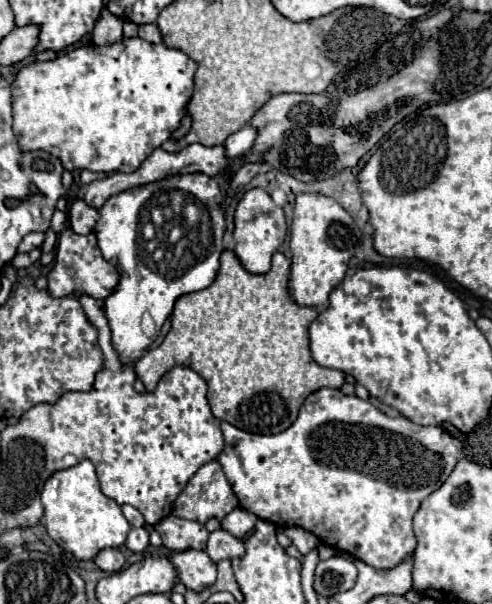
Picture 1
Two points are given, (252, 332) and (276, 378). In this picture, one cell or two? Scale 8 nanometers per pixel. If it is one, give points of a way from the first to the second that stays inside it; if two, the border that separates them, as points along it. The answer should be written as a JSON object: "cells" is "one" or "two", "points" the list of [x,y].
{"cells":"one","points":[[269,377]]}

